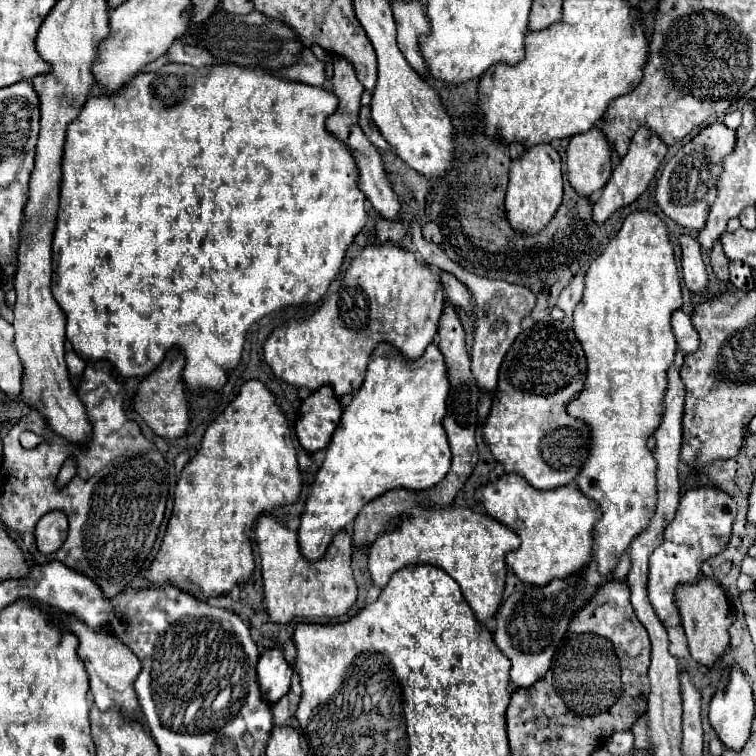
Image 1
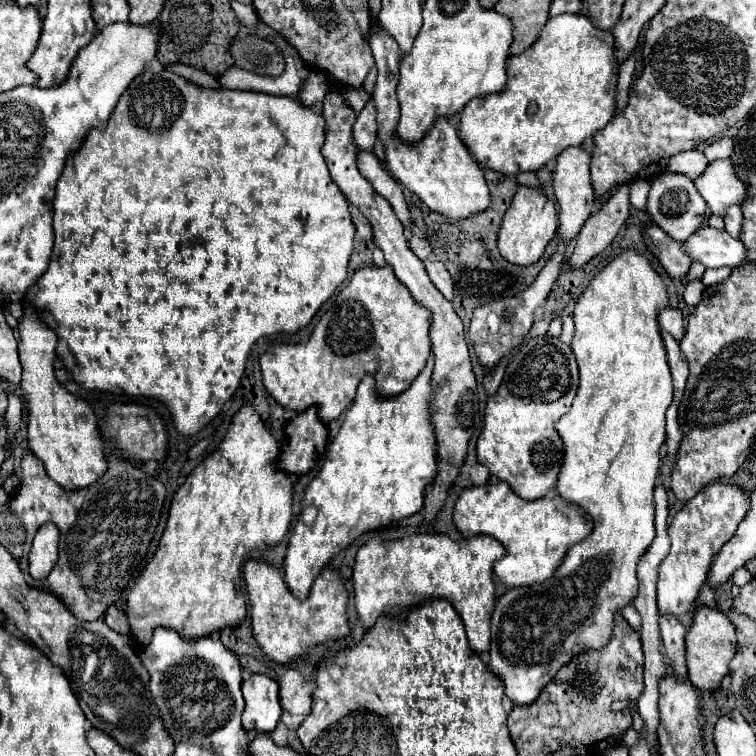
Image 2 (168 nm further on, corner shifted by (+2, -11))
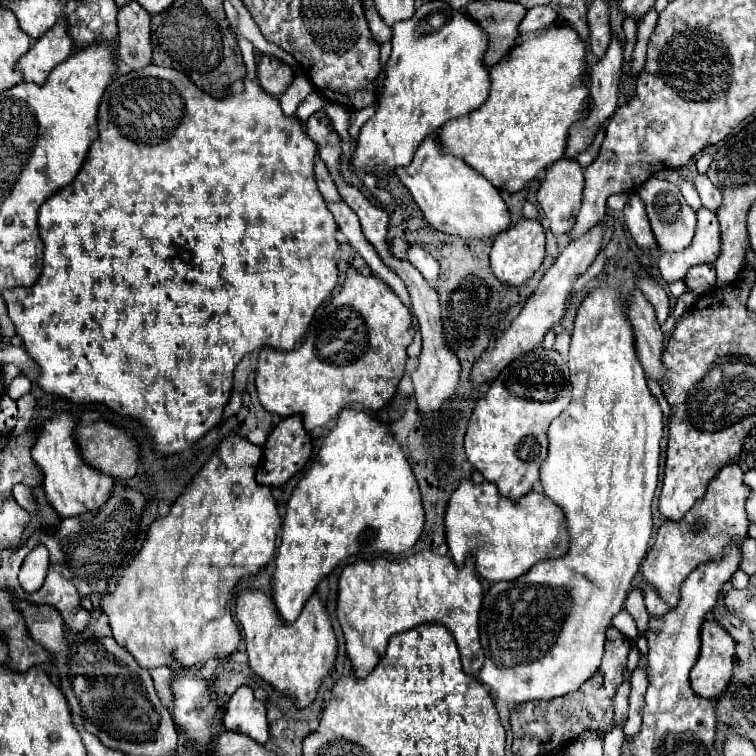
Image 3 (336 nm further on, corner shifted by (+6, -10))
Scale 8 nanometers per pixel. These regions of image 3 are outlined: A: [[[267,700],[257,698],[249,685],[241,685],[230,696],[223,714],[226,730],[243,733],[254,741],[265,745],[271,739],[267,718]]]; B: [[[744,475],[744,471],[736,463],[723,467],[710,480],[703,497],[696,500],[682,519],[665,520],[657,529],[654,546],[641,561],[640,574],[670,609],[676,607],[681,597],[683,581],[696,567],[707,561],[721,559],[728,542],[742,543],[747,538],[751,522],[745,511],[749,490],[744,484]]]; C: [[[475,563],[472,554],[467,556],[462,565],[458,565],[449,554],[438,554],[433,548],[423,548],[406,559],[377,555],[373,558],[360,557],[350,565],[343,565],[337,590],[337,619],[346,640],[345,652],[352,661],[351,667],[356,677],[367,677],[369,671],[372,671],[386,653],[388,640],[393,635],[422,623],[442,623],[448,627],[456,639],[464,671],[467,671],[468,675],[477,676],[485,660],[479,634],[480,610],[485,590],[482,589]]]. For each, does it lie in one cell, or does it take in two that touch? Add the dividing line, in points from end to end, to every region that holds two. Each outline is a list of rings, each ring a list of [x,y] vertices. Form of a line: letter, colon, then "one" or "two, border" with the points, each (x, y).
A: one
B: one
C: one

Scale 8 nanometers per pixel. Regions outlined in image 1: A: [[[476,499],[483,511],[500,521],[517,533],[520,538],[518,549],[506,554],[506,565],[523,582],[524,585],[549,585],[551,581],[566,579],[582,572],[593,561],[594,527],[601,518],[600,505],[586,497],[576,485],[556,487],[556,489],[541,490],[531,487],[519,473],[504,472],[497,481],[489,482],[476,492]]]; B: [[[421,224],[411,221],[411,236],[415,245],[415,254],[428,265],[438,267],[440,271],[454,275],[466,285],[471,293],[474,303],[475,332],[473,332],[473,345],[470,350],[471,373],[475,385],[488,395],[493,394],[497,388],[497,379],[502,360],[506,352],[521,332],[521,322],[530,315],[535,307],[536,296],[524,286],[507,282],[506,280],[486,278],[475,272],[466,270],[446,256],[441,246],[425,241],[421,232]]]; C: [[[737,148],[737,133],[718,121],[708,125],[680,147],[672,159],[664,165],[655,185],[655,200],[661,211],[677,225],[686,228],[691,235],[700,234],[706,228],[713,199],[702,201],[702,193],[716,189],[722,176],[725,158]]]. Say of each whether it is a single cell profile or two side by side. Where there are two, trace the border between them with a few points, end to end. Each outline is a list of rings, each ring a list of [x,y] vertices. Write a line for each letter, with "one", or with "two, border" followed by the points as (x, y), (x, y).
A: one
B: one
C: one

